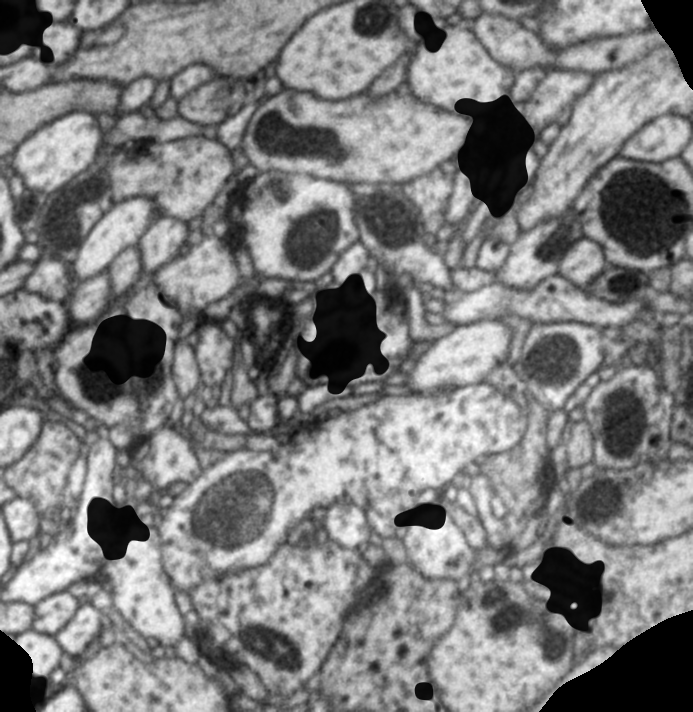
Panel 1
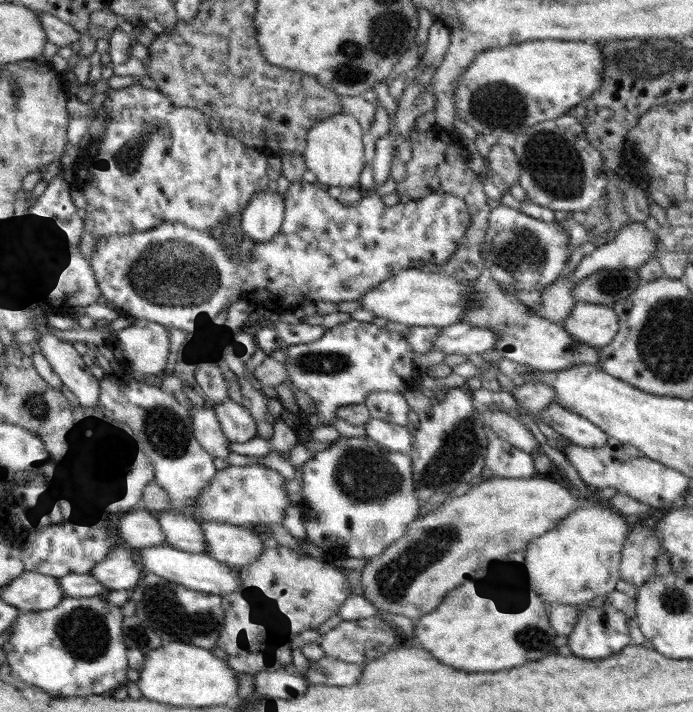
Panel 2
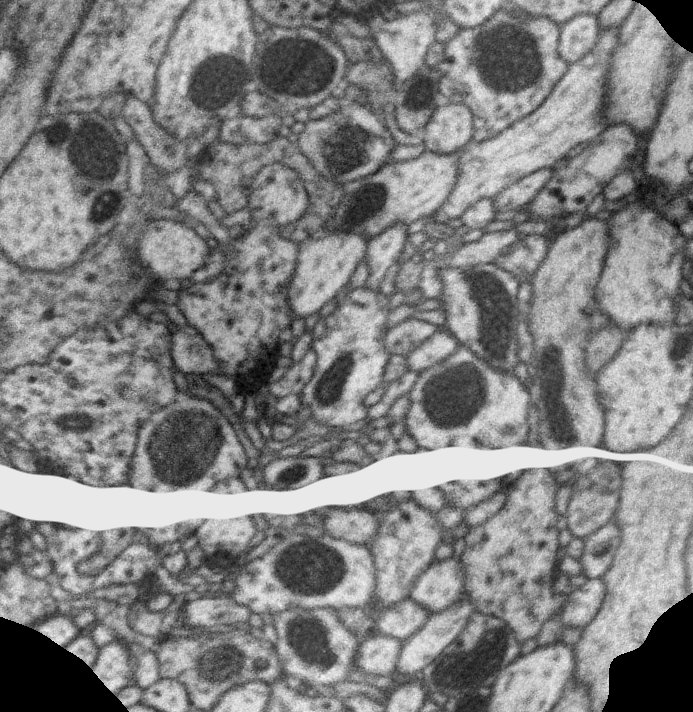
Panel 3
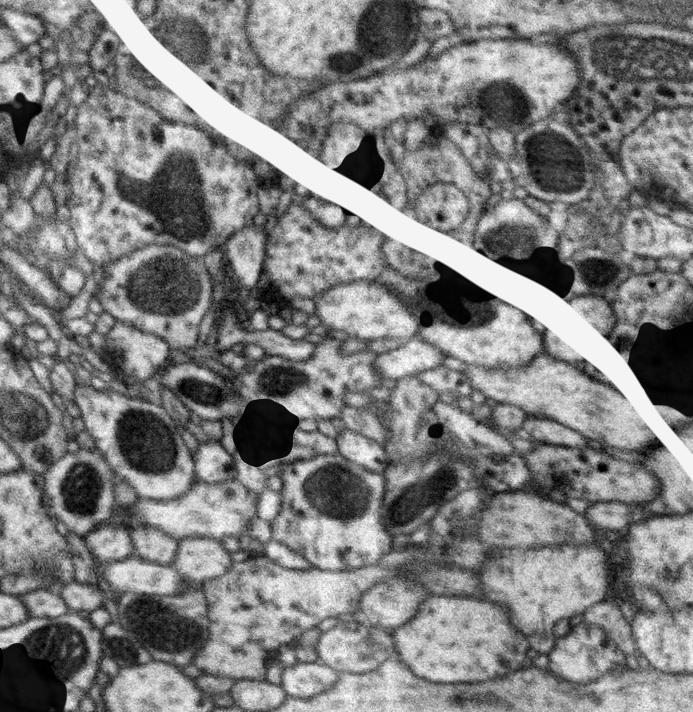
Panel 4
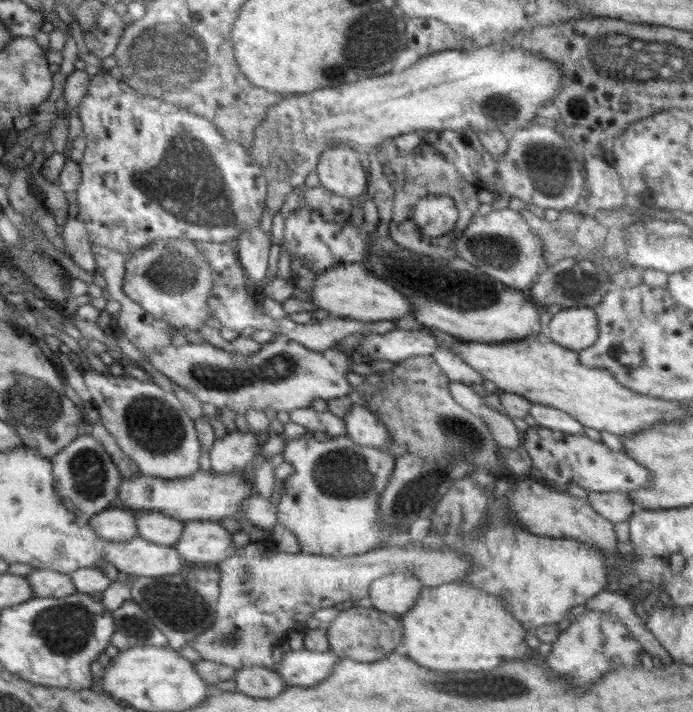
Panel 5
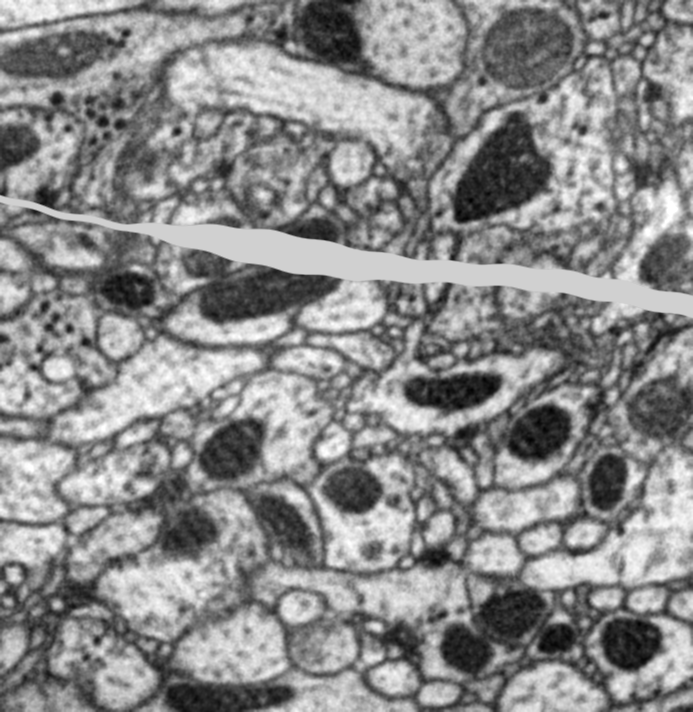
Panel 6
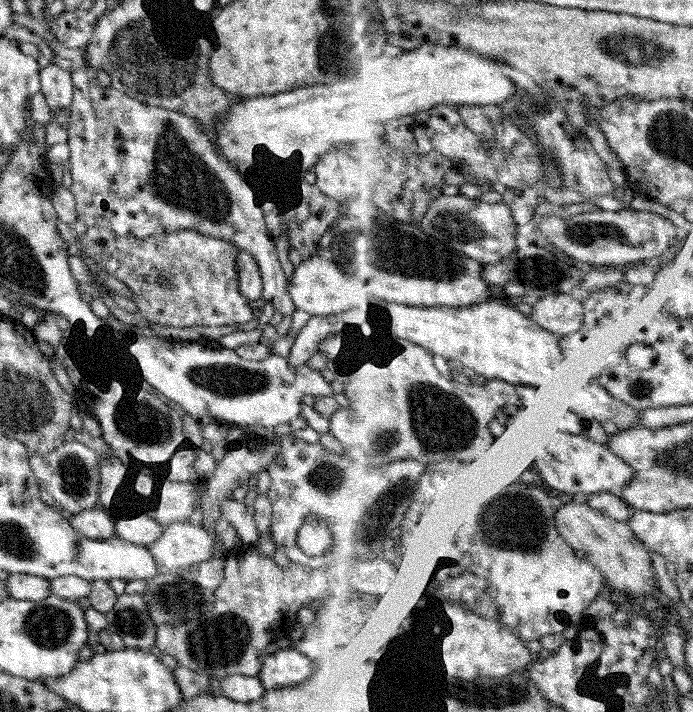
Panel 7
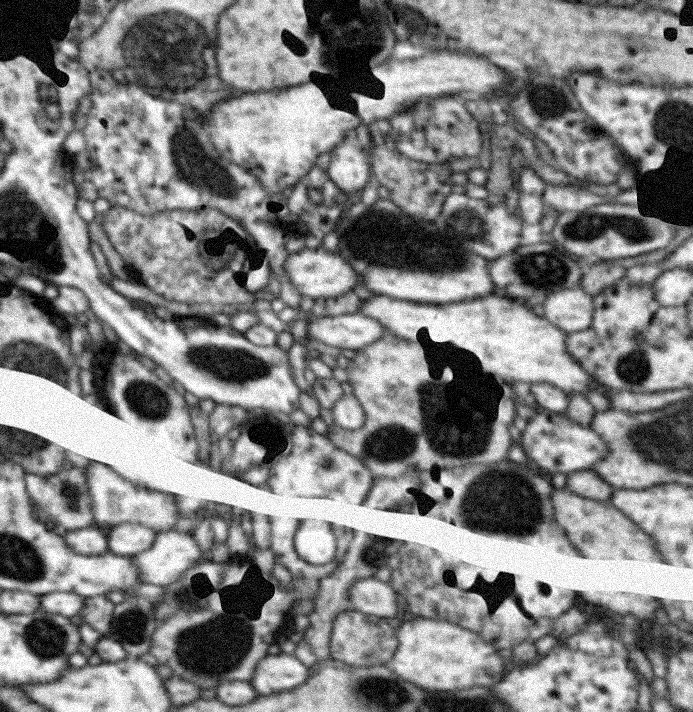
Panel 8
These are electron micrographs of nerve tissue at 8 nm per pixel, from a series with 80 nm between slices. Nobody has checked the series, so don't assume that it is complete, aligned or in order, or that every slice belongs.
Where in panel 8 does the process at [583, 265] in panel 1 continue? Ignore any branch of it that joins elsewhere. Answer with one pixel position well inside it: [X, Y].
[572, 311]

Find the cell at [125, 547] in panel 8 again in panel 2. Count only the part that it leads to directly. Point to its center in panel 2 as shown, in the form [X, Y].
[181, 530]

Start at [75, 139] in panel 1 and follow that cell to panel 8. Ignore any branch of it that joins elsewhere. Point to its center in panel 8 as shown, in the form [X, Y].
[125, 694]

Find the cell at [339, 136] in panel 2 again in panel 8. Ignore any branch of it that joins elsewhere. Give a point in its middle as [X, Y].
[350, 168]

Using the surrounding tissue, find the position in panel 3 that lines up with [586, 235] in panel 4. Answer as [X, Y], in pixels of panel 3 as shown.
[376, 91]

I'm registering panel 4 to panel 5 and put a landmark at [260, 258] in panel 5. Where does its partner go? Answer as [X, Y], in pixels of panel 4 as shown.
[250, 271]

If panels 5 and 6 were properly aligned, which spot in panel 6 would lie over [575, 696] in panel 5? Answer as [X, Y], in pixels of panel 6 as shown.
[115, 705]

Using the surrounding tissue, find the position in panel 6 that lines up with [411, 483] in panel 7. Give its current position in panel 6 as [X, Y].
[268, 511]

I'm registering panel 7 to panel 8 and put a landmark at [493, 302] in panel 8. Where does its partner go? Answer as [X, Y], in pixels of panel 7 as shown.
[473, 301]

